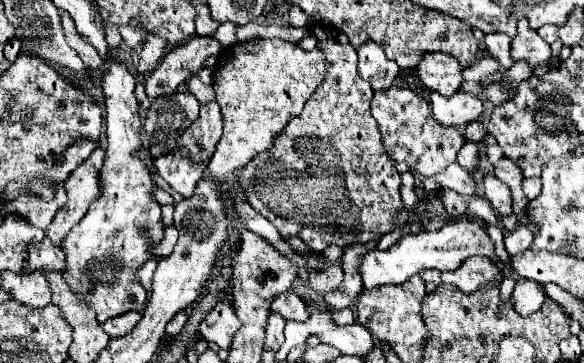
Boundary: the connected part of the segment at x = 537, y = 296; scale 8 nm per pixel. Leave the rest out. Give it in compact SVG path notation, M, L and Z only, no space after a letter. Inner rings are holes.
M520 280L514 288L512 300L514 300L514 308L520 316L528 316L536 310L540 310L540 306L546 300L546 290L542 284L536 284L534 280Z

